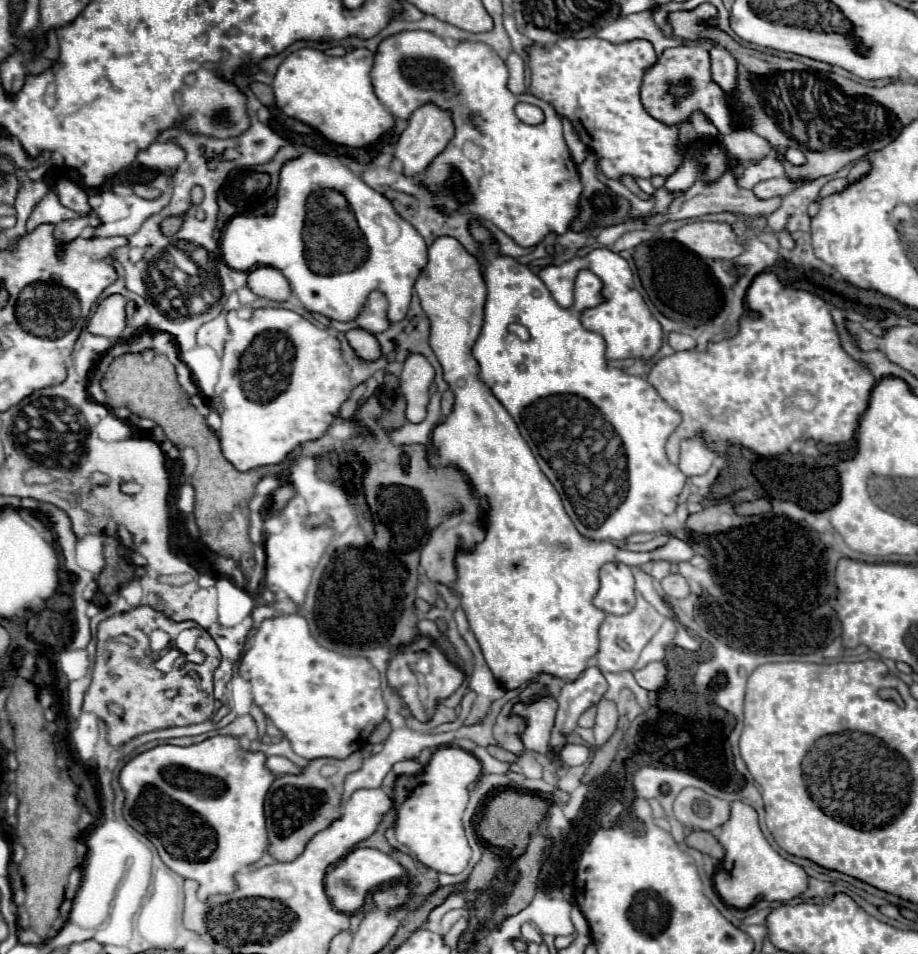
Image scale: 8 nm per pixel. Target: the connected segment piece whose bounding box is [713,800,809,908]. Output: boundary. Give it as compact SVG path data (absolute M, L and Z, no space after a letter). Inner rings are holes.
M743 802L731 804L731 818L721 826L719 832L719 844L725 848L725 860L721 862L719 870L713 876L715 888L719 896L733 908L749 908L757 896L769 900L769 902L789 902L791 898L799 896L807 890L809 876L805 870L789 860L785 860L779 852L771 848L771 844L765 840L759 822L757 812Z

